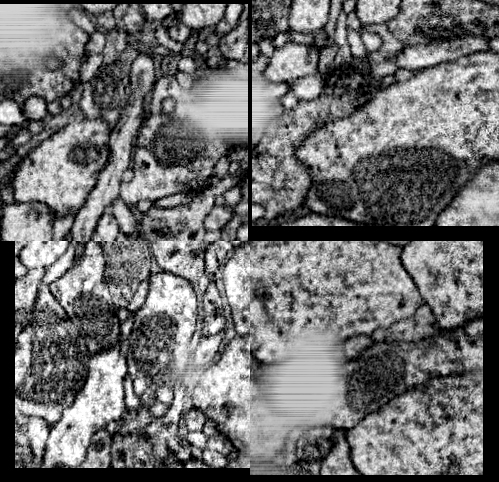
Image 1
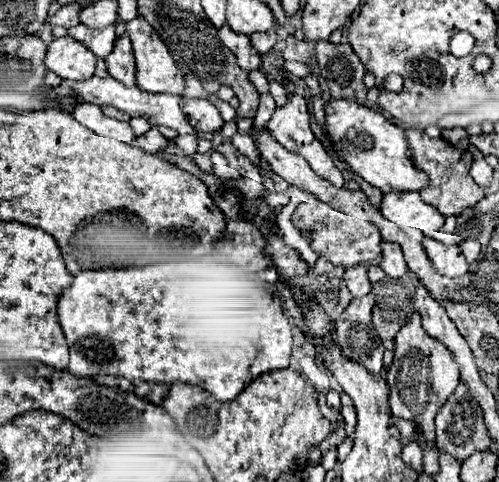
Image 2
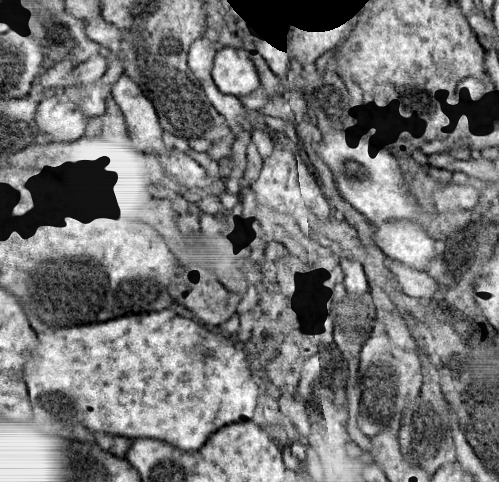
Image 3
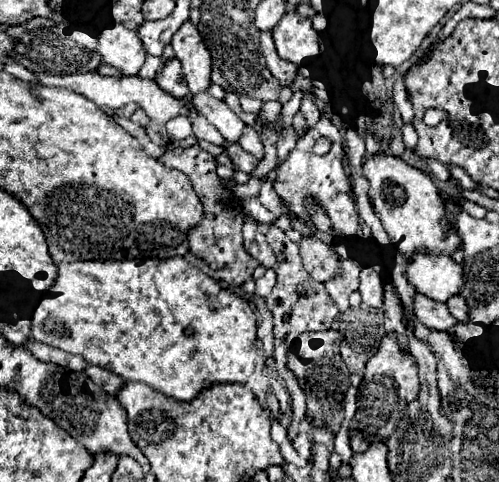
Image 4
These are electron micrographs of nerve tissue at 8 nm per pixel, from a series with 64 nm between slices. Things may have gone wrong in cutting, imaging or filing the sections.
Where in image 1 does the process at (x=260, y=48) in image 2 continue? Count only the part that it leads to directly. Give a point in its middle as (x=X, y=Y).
(x=179, y=34)

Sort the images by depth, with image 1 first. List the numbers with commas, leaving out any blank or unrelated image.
1, 4, 3, 2

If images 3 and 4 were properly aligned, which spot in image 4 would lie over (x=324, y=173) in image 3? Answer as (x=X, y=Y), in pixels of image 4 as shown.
(x=361, y=187)

